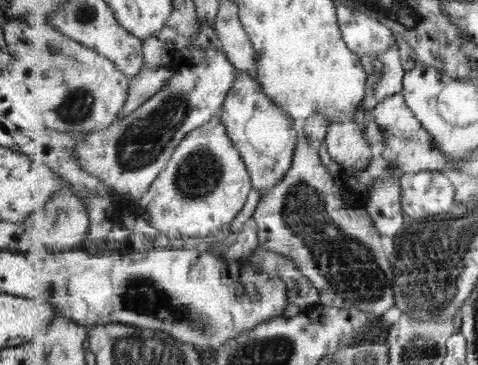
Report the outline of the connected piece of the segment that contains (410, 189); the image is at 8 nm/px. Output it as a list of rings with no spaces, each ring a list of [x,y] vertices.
[[[421,171],[402,175],[403,202],[405,217],[426,219],[447,214],[457,206],[457,190],[449,176],[439,171]]]

